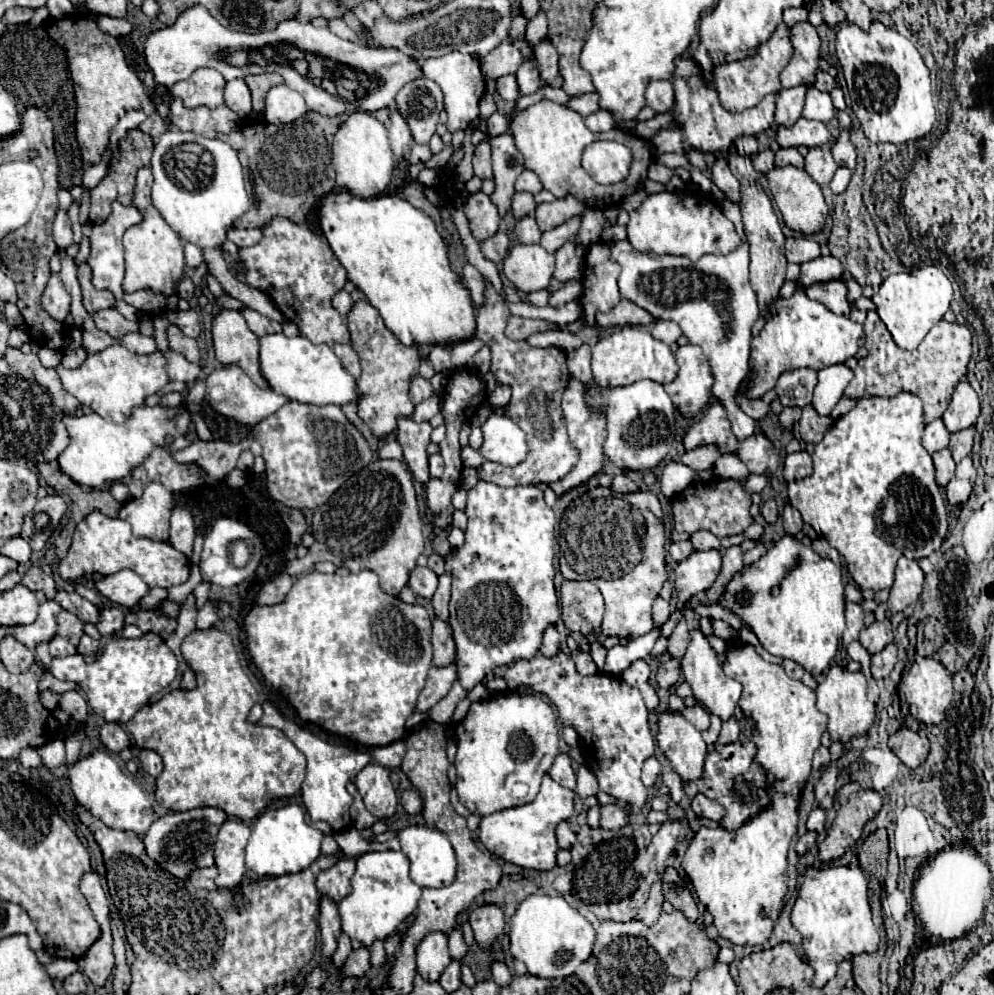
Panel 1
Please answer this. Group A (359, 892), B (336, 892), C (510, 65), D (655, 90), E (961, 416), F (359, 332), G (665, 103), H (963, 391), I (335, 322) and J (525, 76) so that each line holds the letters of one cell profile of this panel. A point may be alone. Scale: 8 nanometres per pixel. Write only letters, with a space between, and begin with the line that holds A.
A
B
C
D G
E H
F
I
J

